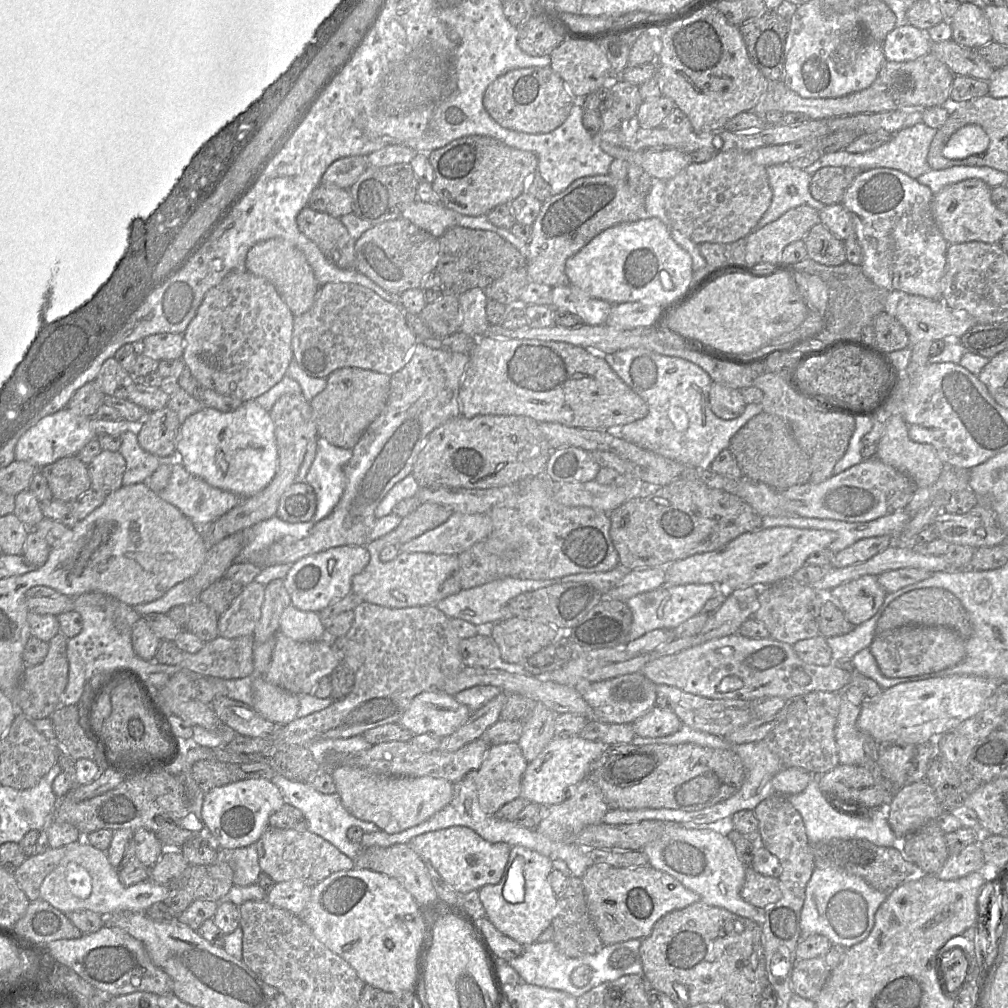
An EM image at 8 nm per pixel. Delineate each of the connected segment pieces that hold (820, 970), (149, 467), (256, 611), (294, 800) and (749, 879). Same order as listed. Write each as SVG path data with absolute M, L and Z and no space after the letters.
M824 957L797 961L791 976L794 994L814 1000L826 984L830 972Z
M126 431L121 435L119 453L126 461L122 485L144 483L157 470L161 463L171 463L173 456L168 458L157 457L145 451L140 445L137 434Z
M255 581L244 587L231 606L219 616L219 636L233 639L253 635L261 617L265 594L264 585Z
M276 774L270 781L280 789L285 797L286 803L298 808L303 813L307 820L308 831L321 836L352 860L357 858L362 850L362 846L359 842L352 842L348 838L348 829L352 826L357 826L364 833L381 831L373 822L360 820L350 814L343 806L337 792L324 794L317 791L311 784L289 780L280 774Z
M747 866L740 895L749 904L765 909L780 900L782 891L778 878L762 875Z

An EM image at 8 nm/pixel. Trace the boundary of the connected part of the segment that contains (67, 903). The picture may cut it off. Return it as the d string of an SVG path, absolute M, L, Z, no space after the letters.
M77 841L67 847L67 853L40 886L40 898L62 913L90 910L102 916L130 911L145 913L157 902L166 902L172 888L157 884L150 879L125 886L120 882L119 871L109 862L107 853L91 846L87 841Z

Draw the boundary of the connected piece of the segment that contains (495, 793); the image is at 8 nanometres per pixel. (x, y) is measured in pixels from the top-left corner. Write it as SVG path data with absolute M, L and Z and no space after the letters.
M518 742L491 745L483 762L471 771L475 783L478 802L482 811L488 815L495 814L503 805L521 795L521 785L528 761L524 757Z

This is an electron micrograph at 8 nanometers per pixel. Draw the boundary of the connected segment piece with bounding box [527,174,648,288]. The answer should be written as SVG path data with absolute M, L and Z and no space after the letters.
M610 174L579 178L563 192L551 196L542 203L532 226L528 243L529 280L551 288L568 284L565 272L567 259L603 231L622 223L648 218L645 200L646 196L636 192L627 181L616 179Z

